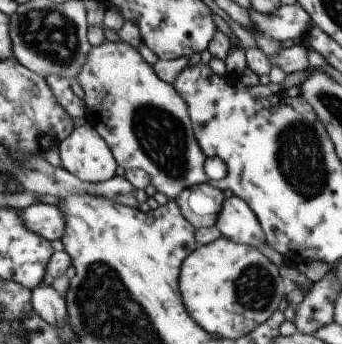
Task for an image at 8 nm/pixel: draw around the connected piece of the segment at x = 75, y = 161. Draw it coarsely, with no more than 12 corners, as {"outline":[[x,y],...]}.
{"outline":[[93,122],[59,147],[62,166],[83,181],[119,173],[114,148]]}

